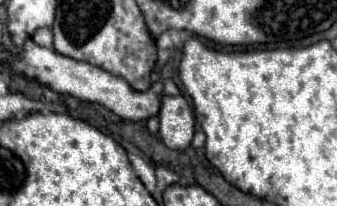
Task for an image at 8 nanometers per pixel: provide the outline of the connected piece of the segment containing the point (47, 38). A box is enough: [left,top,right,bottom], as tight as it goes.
[32,28,52,48]

